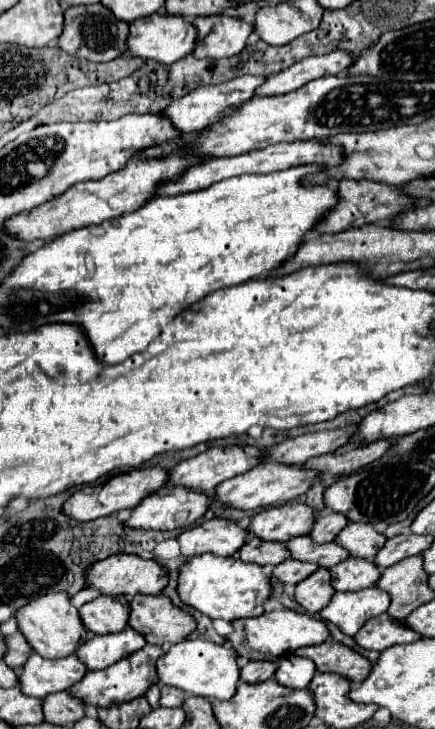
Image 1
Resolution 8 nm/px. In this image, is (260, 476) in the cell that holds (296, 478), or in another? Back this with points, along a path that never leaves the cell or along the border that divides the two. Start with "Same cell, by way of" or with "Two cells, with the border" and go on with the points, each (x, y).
Same cell, by way of (278, 474)

